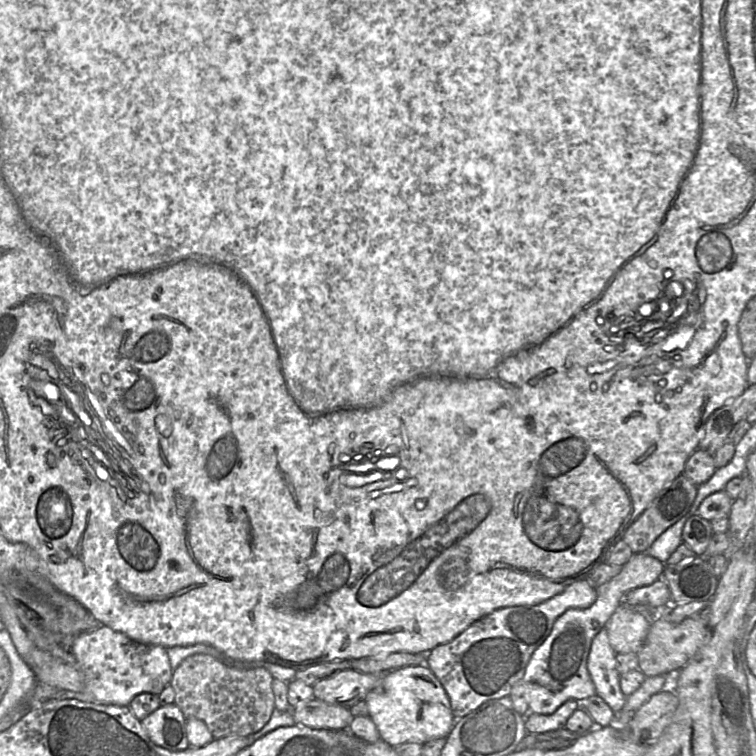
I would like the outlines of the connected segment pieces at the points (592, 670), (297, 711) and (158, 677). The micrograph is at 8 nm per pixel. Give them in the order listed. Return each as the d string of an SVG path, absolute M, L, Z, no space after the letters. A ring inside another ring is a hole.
M605 627L592 640L587 670L599 696L617 714L625 703L626 696L620 689L619 673L616 670L616 652L612 649Z
M311 700L292 710L296 724L312 729L348 730L354 719L349 708L331 705L321 700Z
M105 625L71 638L70 652L84 674L84 689L80 693L64 693L60 698L129 706L141 693L158 696L173 674L166 648L137 642Z

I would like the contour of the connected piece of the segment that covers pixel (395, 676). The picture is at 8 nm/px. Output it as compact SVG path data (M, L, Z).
M426 665L404 667L384 674L364 701L381 740L391 747L404 743L423 745L431 740L447 738L456 721L444 688Z

